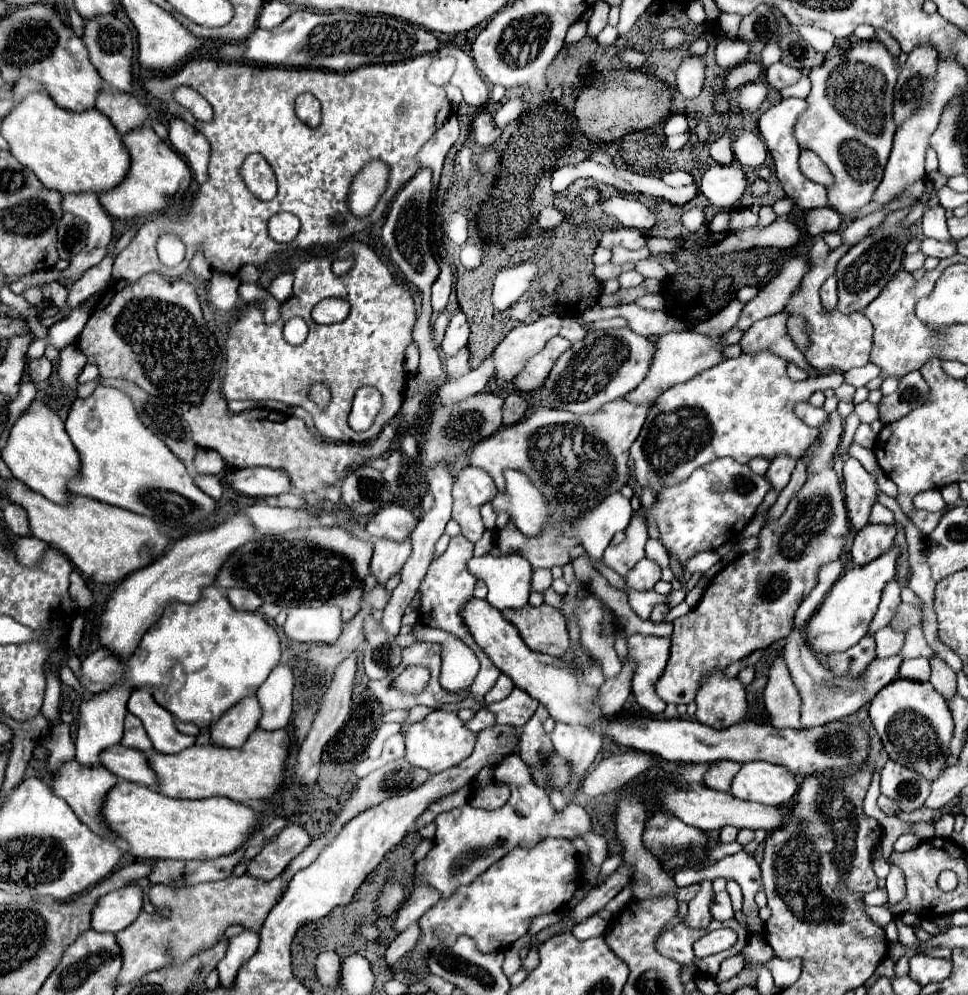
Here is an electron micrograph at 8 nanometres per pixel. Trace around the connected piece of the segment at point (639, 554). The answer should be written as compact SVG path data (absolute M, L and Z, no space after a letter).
M635 511L629 527L625 529L625 539L619 545L609 545L603 555L603 563L615 569L621 577L627 575L629 569L635 567L637 561L645 557L645 541L647 541L647 523L641 511Z

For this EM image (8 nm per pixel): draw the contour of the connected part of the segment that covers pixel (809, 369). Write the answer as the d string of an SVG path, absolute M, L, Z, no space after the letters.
M779 311L775 315L769 315L769 317L753 323L741 339L743 353L755 353L761 349L771 349L777 355L781 355L783 359L795 363L809 377L817 377L817 373L813 371L813 367L807 362L805 355L801 351L797 351L793 341L787 337L787 331L785 331L787 317L789 317L787 311Z

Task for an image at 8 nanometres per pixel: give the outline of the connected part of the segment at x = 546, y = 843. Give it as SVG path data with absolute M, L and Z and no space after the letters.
M545 837L545 839L541 839L541 843L537 843L533 847L515 847L505 855L505 859L499 859L497 863L493 863L493 867L489 867L485 873L481 873L471 885L459 887L457 893L453 893L447 899L439 899L419 919L421 939L413 951L413 957L407 961L407 971L417 977L423 977L427 973L427 965L425 965L425 957L421 957L421 955L425 955L425 951L433 949L435 945L453 943L453 939L457 939L457 935L469 935L471 939L475 939L477 947L481 947L483 953L501 951L529 931L531 919L535 919L543 913L555 913L563 905L567 905L573 899L577 889L579 889L579 853L571 841Z

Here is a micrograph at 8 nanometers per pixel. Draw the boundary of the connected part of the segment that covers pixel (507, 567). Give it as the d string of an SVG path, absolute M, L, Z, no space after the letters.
M521 555L473 557L467 569L477 579L485 581L489 587L486 600L495 609L519 609L527 605L533 569L529 569L529 561Z

